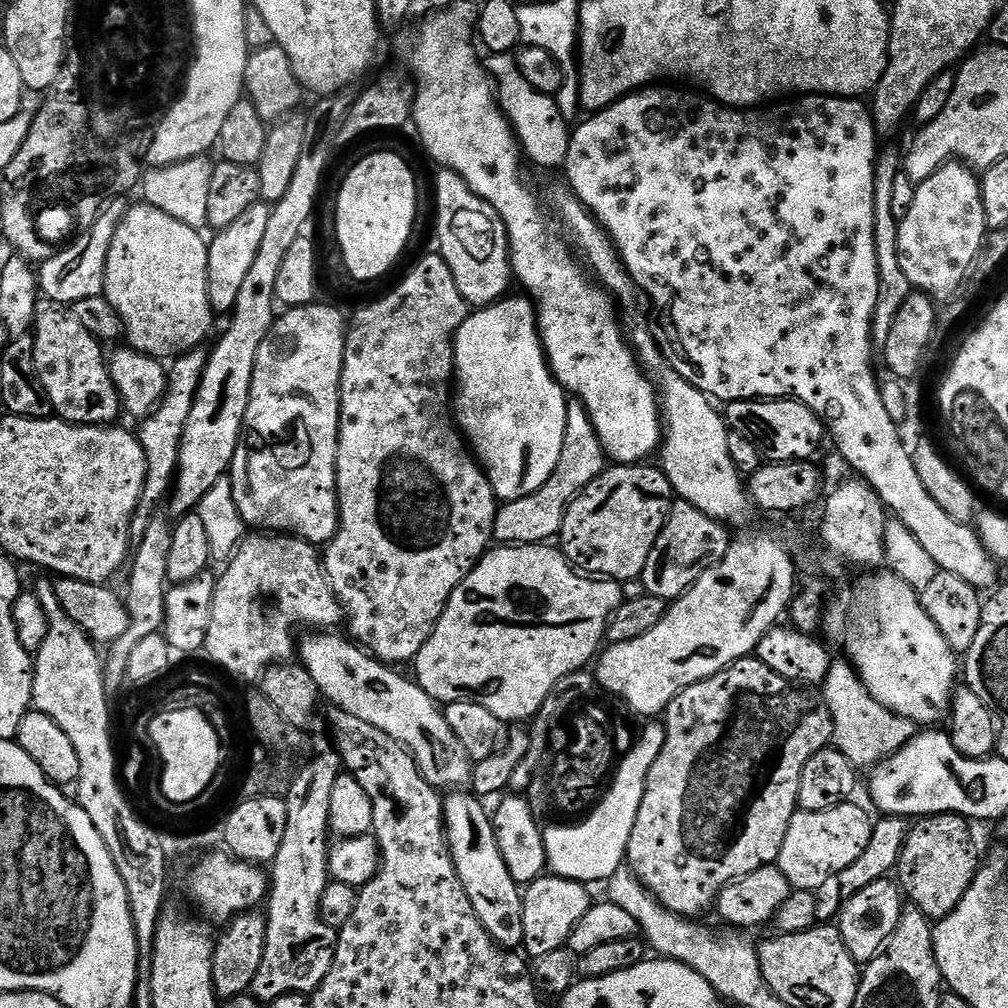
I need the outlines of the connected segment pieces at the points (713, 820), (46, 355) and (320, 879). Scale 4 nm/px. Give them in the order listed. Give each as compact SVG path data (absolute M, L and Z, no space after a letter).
M745 658L735 660L718 674L682 690L679 696L674 697L666 709L666 727L664 730L664 745L658 758L650 766L650 774L646 778L646 790L642 794L642 806L638 806L638 818L634 822L634 834L630 834L627 867L634 875L654 894L658 902L666 910L679 916L689 918L704 918L704 915L715 909L716 900L720 891L733 880L740 880L759 868L775 865L780 859L782 842L786 838L786 830L790 826L790 818L798 810L798 782L802 782L802 770L806 770L806 762L814 758L823 748L833 743L832 715L819 695L811 696L811 691L797 686L793 681L782 678L770 670L761 660Z
M47 298L36 301L36 314L34 335L32 336L32 349L34 350L34 366L38 370L38 378L42 382L48 401L52 404L53 413L61 420L67 420L69 424L95 424L97 426L112 426L122 416L120 395L112 381L112 375L108 373L106 352L102 349L101 341L91 336L82 322L74 318L71 307L59 304Z
M329 750L325 756L316 756L305 763L292 777L292 784L283 797L286 802L286 834L282 846L270 865L270 887L266 897L266 946L262 950L262 966L258 966L258 978L254 978L251 995L261 1002L277 1000L286 994L311 994L330 974L330 966L336 953L337 929L326 926L320 917L322 890L330 882L328 854L330 851L330 794L334 794L334 782L342 774L340 757Z

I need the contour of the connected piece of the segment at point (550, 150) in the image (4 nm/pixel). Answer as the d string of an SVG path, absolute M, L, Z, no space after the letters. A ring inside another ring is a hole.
M493 53L487 57L485 61L485 69L491 76L496 85L496 98L500 105L501 112L507 117L509 124L516 134L517 140L521 144L525 157L528 157L538 166L542 168L561 169L569 154L569 142L571 140L571 129L560 114L557 101L553 97L539 92L536 88L525 82L523 74L520 72L519 65L516 63L515 57L511 53Z

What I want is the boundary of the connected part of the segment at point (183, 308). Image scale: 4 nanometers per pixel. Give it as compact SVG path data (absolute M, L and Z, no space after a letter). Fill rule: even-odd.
M143 202L133 203L129 207L124 220L118 226L118 230L114 234L114 242L110 242L110 254L106 258L106 274L104 275L104 291L103 295L108 297L110 306L114 306L114 310L118 310L118 314L124 320L124 336L127 343L131 345L135 351L143 352L144 355L153 358L175 358L184 352L192 352L194 349L201 347L208 336L208 331L212 328L212 319L214 313L212 311L212 303L208 297L208 246L209 241L200 237L201 233L195 228L186 226L186 222L178 222L178 218L170 218L170 214L166 214L162 210L158 210L154 206Z

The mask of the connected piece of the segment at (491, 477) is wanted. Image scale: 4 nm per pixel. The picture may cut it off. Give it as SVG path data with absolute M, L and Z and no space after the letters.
M505 298L486 308L475 309L456 331L454 341L454 419L500 502L526 498L526 494L534 494L534 490L546 486L550 474L554 474L554 466L558 466L558 458L562 458L570 403L544 355L533 301L512 299Z

